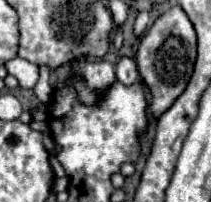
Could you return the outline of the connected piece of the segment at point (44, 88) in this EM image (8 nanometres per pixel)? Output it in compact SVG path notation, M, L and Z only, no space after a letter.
M42 67L40 69L40 79L38 79L38 83L36 83L36 87L34 87L34 93L36 93L36 97L44 103L44 105L48 105L50 103L50 99L52 99L52 85L50 85L50 71L46 69L46 67Z

